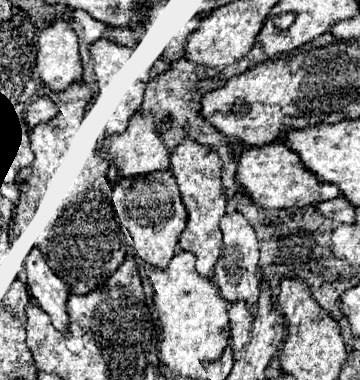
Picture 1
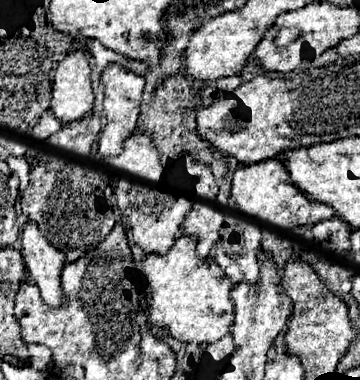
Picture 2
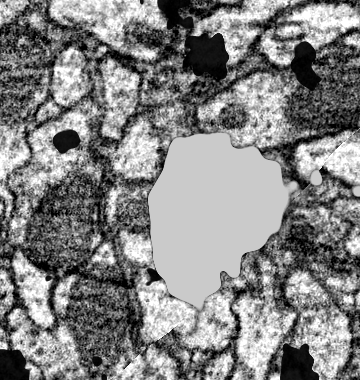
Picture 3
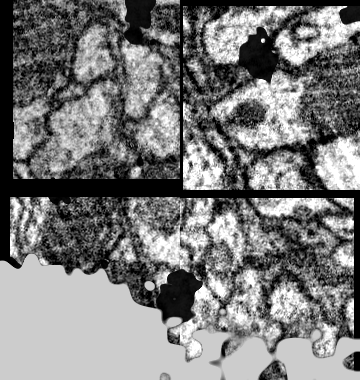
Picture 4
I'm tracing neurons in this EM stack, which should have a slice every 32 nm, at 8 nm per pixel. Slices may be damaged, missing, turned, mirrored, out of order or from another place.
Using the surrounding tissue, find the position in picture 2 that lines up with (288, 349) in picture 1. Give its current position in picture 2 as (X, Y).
(291, 332)

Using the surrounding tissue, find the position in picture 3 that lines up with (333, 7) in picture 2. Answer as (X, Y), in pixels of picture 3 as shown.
(327, 5)

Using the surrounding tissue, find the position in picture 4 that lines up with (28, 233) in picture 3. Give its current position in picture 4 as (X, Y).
(47, 233)

